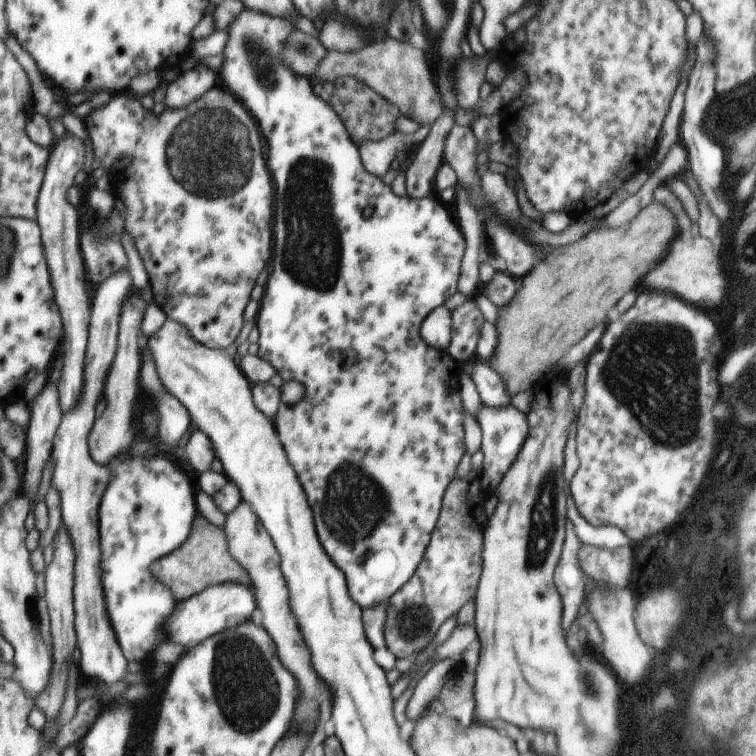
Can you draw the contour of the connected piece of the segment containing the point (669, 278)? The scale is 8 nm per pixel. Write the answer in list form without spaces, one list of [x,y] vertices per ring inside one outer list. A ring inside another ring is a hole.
[[[682,234],[676,237],[676,242],[671,242],[668,258],[664,258],[664,262],[660,262],[660,266],[656,266],[656,270],[652,270],[652,274],[648,274],[648,278],[644,278],[642,284],[650,290],[680,295],[680,298],[692,302],[693,305],[706,307],[710,304],[720,304],[728,280],[724,274],[724,262],[720,258],[719,246],[702,235]]]

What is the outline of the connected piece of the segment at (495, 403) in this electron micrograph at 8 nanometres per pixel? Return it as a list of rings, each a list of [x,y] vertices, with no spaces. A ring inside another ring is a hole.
[[[477,358],[472,368],[472,383],[478,392],[480,401],[490,408],[504,408],[512,403],[512,396],[508,396],[506,384],[500,374],[493,370],[487,363]]]

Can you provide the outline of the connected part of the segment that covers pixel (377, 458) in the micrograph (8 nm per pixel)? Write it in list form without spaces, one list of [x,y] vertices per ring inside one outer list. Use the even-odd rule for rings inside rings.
[[[247,8],[240,14],[229,30],[230,44],[225,50],[225,61],[221,68],[220,79],[233,94],[244,98],[248,108],[260,118],[264,126],[264,134],[270,144],[270,167],[276,182],[276,266],[274,276],[268,286],[268,294],[264,298],[260,328],[262,328],[262,352],[260,356],[272,362],[278,372],[286,378],[286,382],[300,382],[304,386],[304,398],[296,402],[296,406],[282,404],[276,424],[280,426],[280,438],[288,446],[288,454],[292,464],[296,466],[296,474],[304,486],[310,508],[318,514],[314,516],[318,538],[322,546],[328,546],[328,554],[336,558],[336,566],[348,574],[348,586],[352,586],[352,598],[360,602],[364,608],[372,608],[376,604],[383,605],[392,597],[416,572],[418,564],[424,558],[424,552],[430,543],[430,534],[434,530],[436,520],[440,515],[445,491],[450,488],[456,466],[464,456],[464,412],[460,397],[460,378],[463,367],[458,364],[448,351],[437,350],[424,342],[420,335],[420,326],[428,312],[436,306],[444,304],[458,292],[458,272],[460,262],[466,250],[464,236],[454,222],[452,214],[429,195],[422,200],[412,200],[410,196],[394,194],[391,186],[384,184],[381,178],[369,174],[363,166],[362,154],[354,144],[354,139],[347,131],[346,124],[334,112],[331,104],[324,102],[320,96],[312,92],[308,77],[296,76],[292,68],[284,62],[284,48],[288,38],[294,34],[296,24],[290,18],[276,18],[266,12],[258,12]],[[356,472],[370,472],[372,476],[362,476]]]

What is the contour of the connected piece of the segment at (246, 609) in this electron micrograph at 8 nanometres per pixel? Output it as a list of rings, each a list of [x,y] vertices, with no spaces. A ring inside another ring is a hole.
[[[228,582],[228,584],[222,584],[220,588],[214,586],[212,590],[206,590],[204,594],[198,594],[196,598],[186,600],[184,606],[180,606],[180,614],[176,614],[172,622],[168,622],[168,634],[172,636],[172,642],[194,648],[208,641],[208,638],[220,634],[222,630],[244,624],[254,616],[256,610],[258,610],[256,592],[246,584]]]

